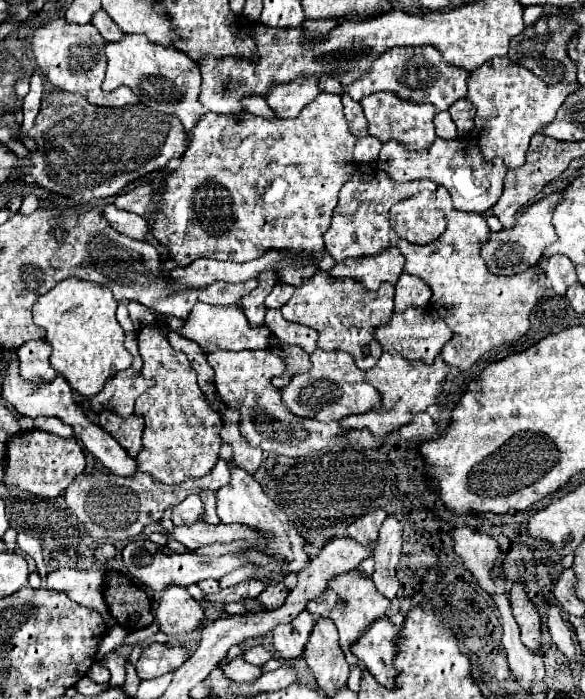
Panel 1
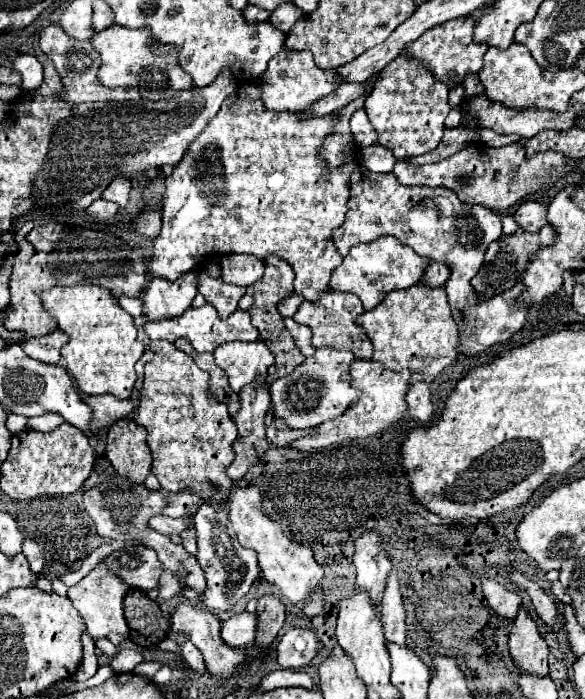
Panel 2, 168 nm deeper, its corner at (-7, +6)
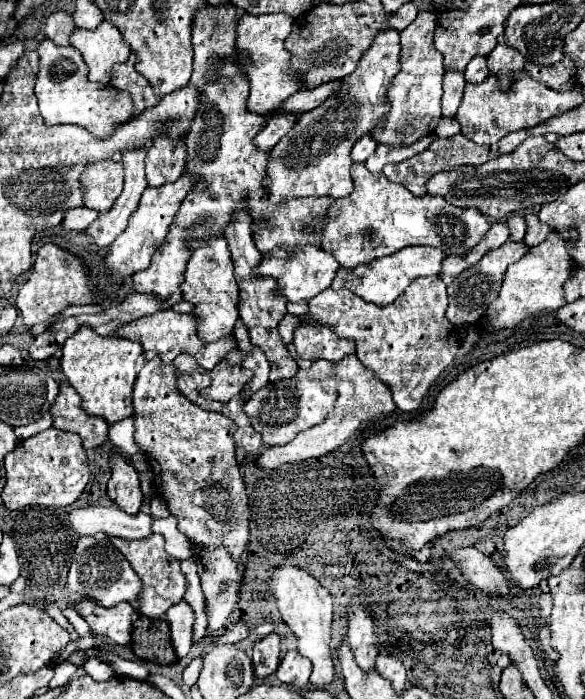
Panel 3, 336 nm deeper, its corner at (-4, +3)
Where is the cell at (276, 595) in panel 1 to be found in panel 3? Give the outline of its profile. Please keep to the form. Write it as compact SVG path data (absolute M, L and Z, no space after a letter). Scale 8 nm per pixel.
M275 632L257 640L251 648L253 670L257 678L265 678L279 666L279 636Z

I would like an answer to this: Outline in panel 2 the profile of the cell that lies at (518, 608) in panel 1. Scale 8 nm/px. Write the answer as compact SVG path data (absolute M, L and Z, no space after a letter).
M520 609L516 621L512 623L508 645L510 657L520 673L536 677L548 675L548 645L524 609Z

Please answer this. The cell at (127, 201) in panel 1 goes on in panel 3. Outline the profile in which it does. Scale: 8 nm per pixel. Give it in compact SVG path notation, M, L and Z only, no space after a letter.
M101 160L87 166L81 176L85 190L85 206L99 212L109 212L123 190L124 169L121 162Z

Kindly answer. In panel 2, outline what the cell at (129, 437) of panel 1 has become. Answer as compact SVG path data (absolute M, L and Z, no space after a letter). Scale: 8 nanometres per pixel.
M118 421L106 435L106 457L116 475L130 483L144 483L150 473L146 429L134 421Z

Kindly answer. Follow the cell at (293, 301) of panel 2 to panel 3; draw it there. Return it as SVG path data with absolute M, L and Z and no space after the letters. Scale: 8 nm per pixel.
M285 314L285 318L279 322L279 334L285 344L293 340L293 330L297 328L297 324L299 324L299 318L295 314Z

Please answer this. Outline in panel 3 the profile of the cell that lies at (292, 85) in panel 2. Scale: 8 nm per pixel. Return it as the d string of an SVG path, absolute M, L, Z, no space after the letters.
M245 14L237 26L237 48L249 50L253 66L247 72L251 92L249 92L249 110L263 116L273 116L279 112L283 102L295 92L303 90L299 72L291 68L291 54L283 48L285 38L289 36L293 18L287 14L269 14L269 16L249 16Z

